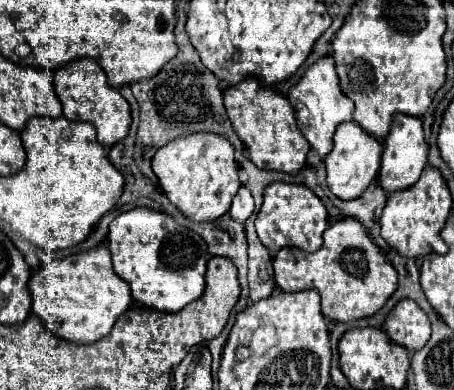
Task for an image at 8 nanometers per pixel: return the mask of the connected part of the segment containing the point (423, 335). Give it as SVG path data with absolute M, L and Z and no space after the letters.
M400 300L386 316L384 332L400 346L418 350L430 338L430 320L414 300Z

